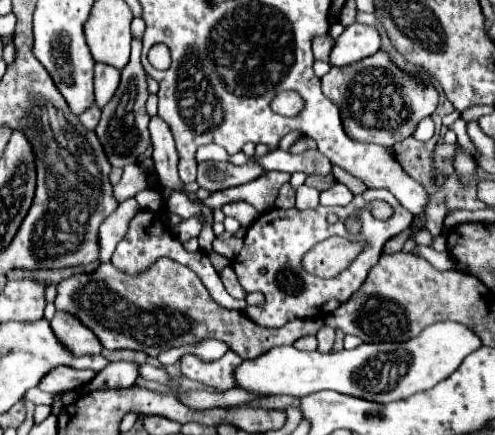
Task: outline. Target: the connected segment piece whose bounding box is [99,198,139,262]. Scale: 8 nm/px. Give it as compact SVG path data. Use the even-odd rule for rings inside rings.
M129 198L121 202L117 210L101 222L99 226L99 262L111 260L111 254L115 252L117 242L127 232L127 224L137 210L139 210L139 204L135 202L135 198Z

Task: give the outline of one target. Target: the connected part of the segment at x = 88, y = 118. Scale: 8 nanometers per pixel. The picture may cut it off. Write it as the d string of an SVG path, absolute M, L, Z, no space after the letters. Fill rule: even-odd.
M93 104L89 110L85 110L85 112L79 116L81 124L83 124L87 130L95 130L95 128L97 128L99 118L101 118L101 110L99 110L95 104Z

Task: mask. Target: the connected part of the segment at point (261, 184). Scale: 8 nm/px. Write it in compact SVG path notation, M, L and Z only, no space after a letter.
M267 172L267 174L247 182L247 184L227 188L221 192L213 192L205 200L205 204L209 208L221 208L223 204L243 200L243 202L249 202L259 212L265 212L265 210L275 206L277 192L279 192L281 184L285 184L289 178L291 178L291 174L287 174L287 172Z

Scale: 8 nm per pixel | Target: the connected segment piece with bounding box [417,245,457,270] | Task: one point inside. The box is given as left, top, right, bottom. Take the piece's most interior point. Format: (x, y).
(441, 260)

